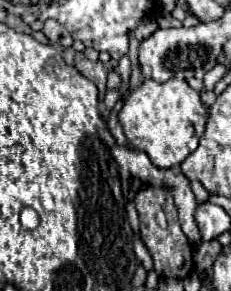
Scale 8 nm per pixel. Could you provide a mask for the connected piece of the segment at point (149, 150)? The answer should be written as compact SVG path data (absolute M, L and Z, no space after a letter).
M176 77L166 83L146 79L124 99L118 119L130 145L136 151L144 151L152 163L162 169L180 165L198 147L198 139L202 137L206 125L200 93L196 93L184 79Z

